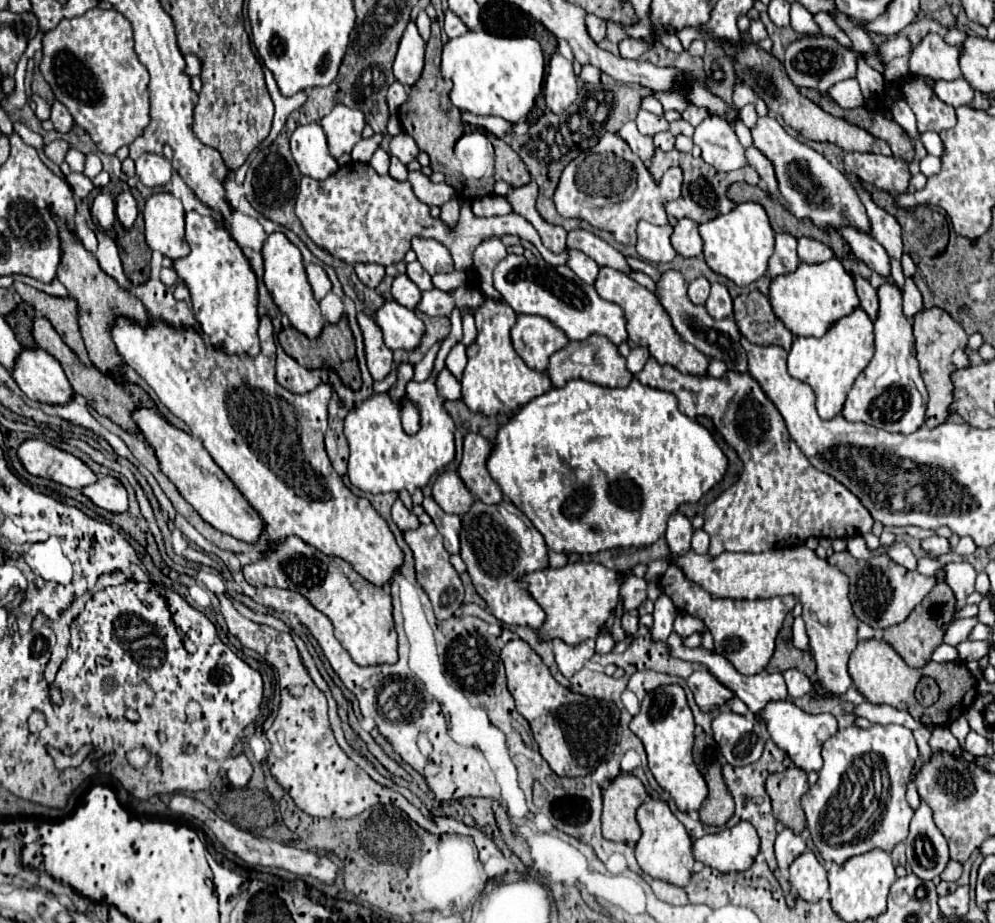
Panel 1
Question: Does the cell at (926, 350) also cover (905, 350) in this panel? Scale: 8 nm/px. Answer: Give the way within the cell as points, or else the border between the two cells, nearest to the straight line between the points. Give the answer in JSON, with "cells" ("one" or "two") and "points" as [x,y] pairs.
{"cells":"two","points":[[912,322],[913,333],[916,339],[917,359],[919,360],[924,384],[926,385],[925,391],[927,392],[928,400],[924,426]]}

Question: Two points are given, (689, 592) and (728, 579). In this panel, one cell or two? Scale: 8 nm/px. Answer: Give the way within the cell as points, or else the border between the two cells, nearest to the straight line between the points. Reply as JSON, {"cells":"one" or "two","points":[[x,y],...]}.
{"cells":"two","points":[[670,565],[680,569],[687,579],[694,581],[709,593],[711,597],[717,599],[753,600],[790,595],[795,597],[796,602]]}

